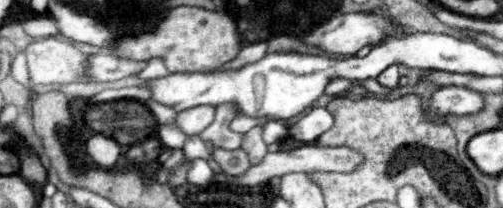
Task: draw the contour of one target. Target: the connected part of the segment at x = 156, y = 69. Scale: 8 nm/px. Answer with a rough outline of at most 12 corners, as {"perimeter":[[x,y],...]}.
{"perimeter":[[151,57],[139,73],[141,79],[155,79],[167,75],[159,57]]}

